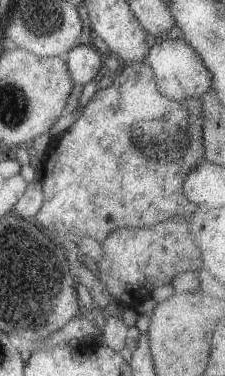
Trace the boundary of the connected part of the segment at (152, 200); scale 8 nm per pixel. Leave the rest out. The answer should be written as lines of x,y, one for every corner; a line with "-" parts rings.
147,62
121,63
111,85
97,89
77,111
77,119
43,153
45,157
37,166
44,199
32,222
53,230
55,238
63,236
77,242
88,237
99,242
115,228
149,228
173,214
188,218
197,206
186,198
182,186
189,170
204,160
201,110
199,98
179,102
165,98
157,90
153,71

